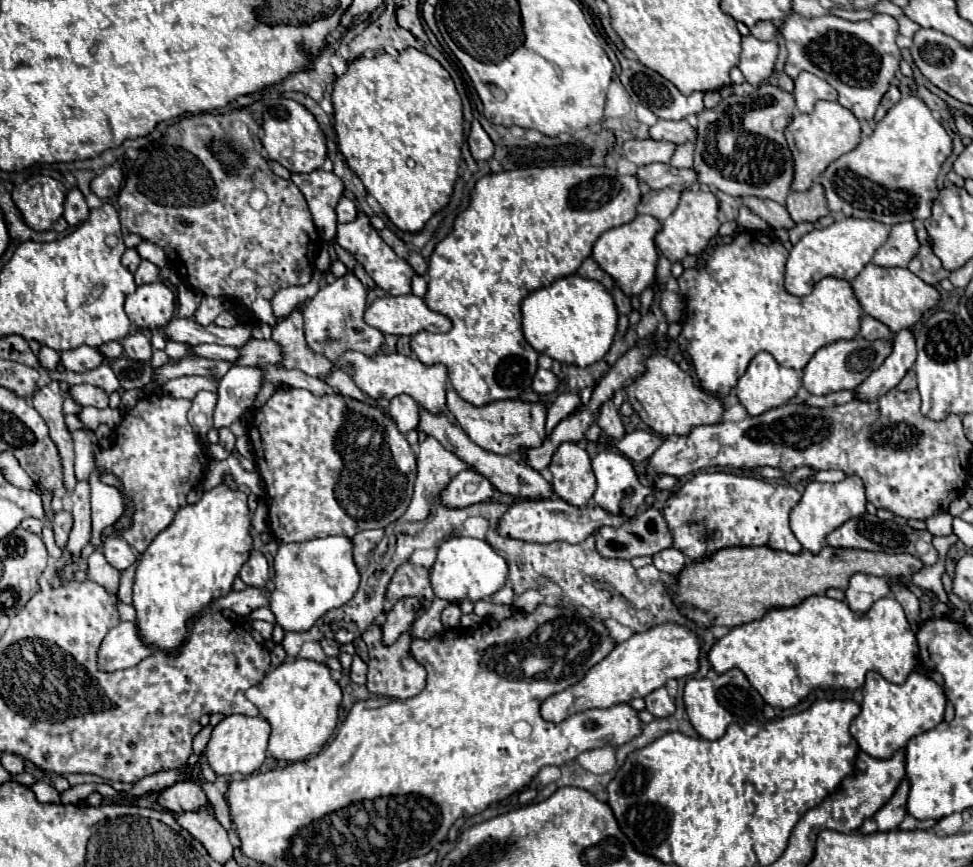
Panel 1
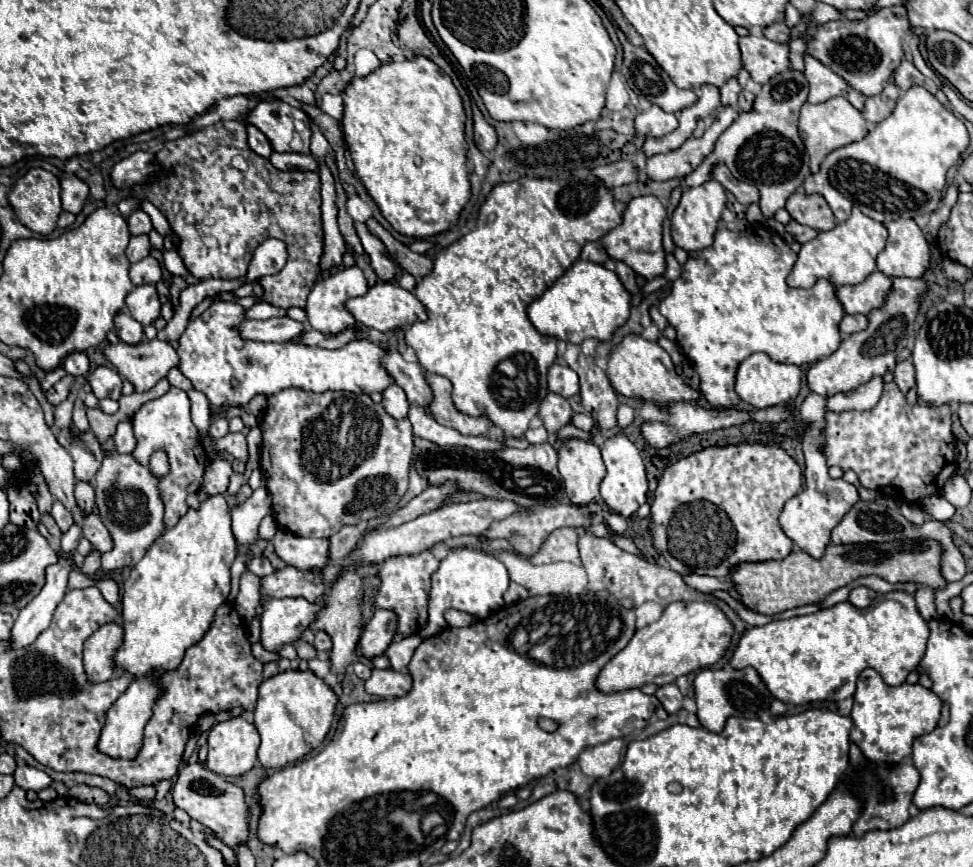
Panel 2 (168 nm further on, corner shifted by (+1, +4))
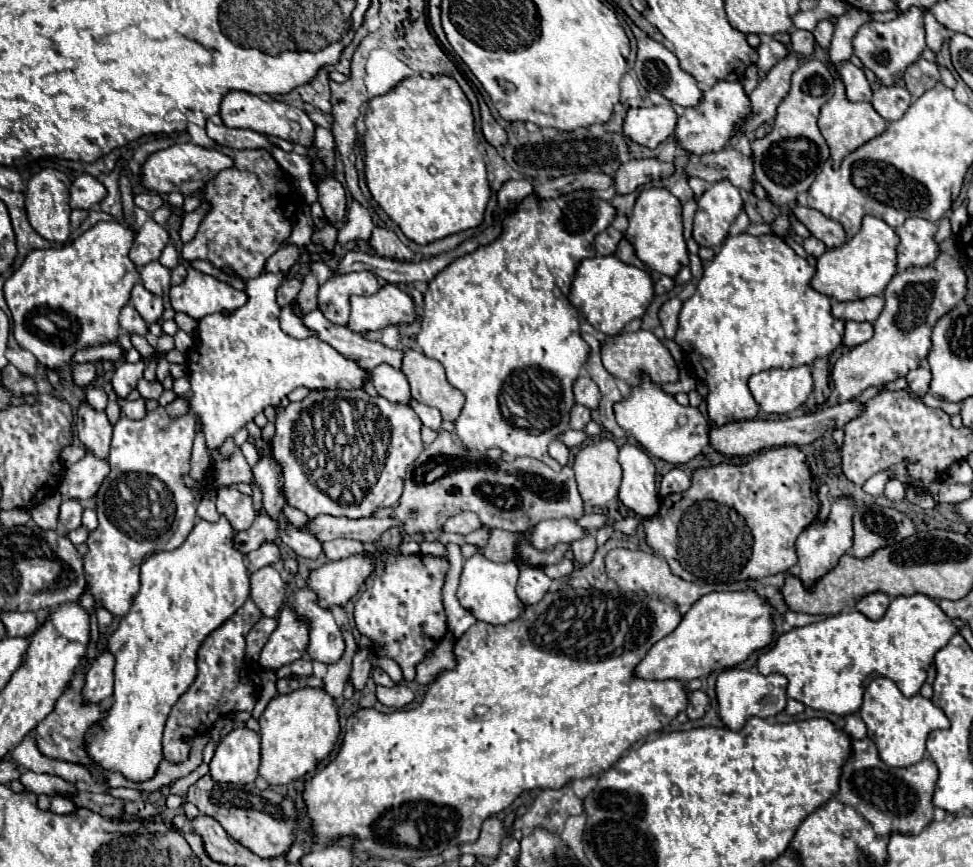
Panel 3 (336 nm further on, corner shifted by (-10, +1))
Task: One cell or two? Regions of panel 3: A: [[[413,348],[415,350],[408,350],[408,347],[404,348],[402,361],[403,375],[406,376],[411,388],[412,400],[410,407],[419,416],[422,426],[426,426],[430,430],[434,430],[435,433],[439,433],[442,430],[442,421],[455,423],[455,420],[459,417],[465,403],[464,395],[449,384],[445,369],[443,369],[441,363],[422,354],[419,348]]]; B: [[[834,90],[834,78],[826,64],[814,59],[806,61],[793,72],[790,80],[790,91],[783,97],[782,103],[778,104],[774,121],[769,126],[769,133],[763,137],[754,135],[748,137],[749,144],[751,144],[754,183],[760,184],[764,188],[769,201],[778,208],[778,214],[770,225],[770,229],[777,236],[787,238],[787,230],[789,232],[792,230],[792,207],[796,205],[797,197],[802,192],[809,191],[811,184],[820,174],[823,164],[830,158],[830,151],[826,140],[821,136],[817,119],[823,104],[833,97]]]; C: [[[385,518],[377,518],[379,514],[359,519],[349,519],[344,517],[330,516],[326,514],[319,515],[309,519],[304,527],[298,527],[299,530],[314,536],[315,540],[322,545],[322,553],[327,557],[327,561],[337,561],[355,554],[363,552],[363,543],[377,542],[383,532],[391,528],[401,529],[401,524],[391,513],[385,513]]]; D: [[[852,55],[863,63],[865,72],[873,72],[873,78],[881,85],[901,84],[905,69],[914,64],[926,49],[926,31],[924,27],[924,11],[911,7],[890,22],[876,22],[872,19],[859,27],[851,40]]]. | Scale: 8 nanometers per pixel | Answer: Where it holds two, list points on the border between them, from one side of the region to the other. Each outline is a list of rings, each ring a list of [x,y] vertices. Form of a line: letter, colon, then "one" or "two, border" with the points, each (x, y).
A: two, border (412, 399), (433, 406), (440, 414), (442, 420)
B: one
C: two, border (362, 543), (357, 539), (336, 537), (321, 544)
D: one

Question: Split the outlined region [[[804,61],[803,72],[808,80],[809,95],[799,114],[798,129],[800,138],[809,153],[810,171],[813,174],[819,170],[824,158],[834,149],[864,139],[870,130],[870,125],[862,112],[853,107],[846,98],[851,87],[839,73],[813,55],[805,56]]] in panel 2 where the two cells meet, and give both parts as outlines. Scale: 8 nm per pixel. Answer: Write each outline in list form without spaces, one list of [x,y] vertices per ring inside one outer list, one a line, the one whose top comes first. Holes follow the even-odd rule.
[[[813,55],[805,56],[804,61],[803,72],[809,84],[807,102],[819,104],[832,98],[847,97],[851,87],[843,77],[840,77],[839,73]]]
[[[839,97],[819,104],[804,102],[799,114],[798,129],[800,138],[809,153],[810,171],[813,174],[819,170],[824,158],[834,149],[864,139],[870,130],[870,125],[862,112],[853,107],[847,98]]]

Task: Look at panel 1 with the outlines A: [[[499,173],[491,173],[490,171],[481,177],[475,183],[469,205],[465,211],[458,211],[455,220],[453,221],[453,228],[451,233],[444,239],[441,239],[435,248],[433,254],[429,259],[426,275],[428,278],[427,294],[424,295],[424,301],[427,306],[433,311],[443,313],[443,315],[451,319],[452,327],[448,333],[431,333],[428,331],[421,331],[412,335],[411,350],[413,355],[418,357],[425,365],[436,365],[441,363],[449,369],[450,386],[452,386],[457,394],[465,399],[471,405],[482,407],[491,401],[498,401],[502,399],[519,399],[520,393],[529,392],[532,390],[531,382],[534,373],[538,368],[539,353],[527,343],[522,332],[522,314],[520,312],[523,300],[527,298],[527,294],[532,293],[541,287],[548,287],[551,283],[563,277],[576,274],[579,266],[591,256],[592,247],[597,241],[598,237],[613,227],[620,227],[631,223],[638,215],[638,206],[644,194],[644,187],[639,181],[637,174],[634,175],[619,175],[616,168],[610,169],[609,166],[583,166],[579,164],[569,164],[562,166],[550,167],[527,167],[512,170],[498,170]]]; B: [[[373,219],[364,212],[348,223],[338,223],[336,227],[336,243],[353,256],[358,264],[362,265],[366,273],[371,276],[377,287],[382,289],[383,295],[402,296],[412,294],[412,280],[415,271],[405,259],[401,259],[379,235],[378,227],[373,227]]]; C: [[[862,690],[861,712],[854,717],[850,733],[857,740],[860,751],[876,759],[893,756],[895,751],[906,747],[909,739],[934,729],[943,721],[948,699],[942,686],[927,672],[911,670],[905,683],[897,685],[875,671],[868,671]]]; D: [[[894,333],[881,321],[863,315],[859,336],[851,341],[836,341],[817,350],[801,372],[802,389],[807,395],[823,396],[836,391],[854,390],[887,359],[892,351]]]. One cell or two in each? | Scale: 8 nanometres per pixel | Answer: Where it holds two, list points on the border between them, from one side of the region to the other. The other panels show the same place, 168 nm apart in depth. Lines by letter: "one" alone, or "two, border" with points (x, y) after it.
A: one
B: one
C: one
D: two, border (859, 336), (866, 340), (884, 339), (891, 342)

